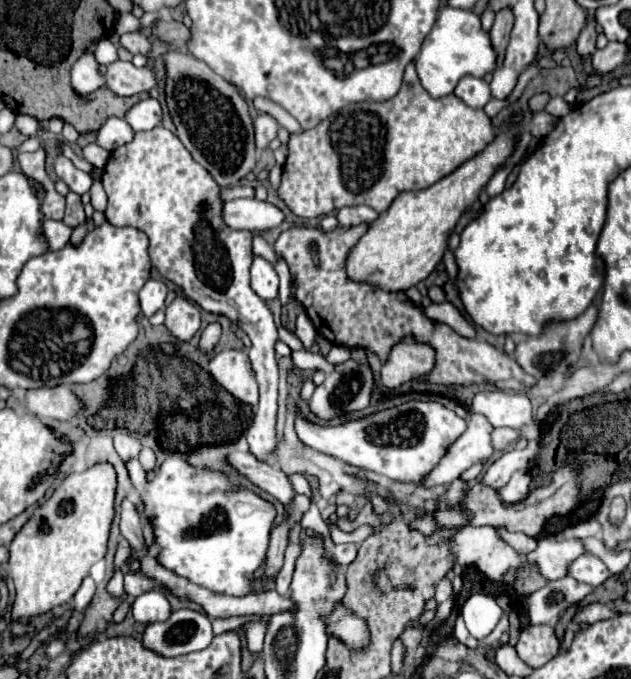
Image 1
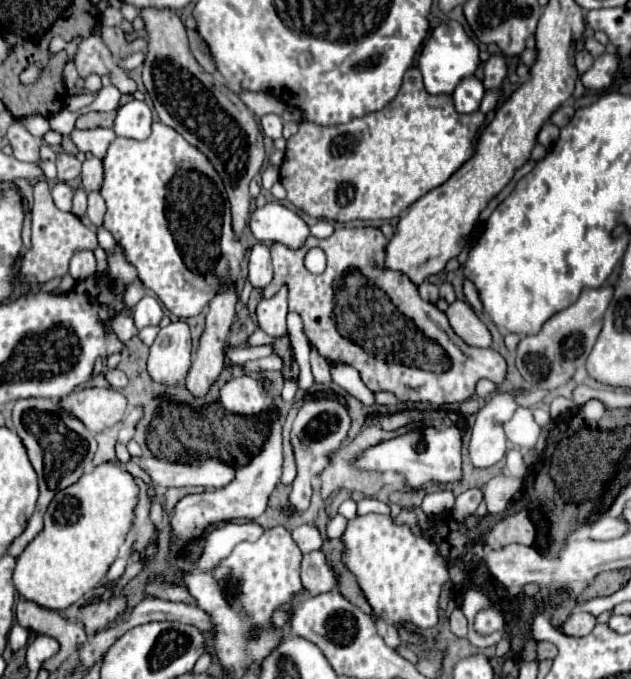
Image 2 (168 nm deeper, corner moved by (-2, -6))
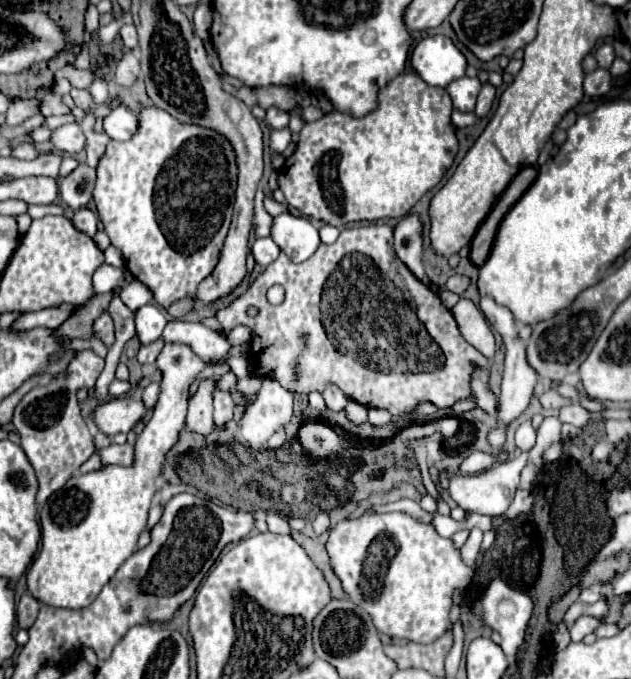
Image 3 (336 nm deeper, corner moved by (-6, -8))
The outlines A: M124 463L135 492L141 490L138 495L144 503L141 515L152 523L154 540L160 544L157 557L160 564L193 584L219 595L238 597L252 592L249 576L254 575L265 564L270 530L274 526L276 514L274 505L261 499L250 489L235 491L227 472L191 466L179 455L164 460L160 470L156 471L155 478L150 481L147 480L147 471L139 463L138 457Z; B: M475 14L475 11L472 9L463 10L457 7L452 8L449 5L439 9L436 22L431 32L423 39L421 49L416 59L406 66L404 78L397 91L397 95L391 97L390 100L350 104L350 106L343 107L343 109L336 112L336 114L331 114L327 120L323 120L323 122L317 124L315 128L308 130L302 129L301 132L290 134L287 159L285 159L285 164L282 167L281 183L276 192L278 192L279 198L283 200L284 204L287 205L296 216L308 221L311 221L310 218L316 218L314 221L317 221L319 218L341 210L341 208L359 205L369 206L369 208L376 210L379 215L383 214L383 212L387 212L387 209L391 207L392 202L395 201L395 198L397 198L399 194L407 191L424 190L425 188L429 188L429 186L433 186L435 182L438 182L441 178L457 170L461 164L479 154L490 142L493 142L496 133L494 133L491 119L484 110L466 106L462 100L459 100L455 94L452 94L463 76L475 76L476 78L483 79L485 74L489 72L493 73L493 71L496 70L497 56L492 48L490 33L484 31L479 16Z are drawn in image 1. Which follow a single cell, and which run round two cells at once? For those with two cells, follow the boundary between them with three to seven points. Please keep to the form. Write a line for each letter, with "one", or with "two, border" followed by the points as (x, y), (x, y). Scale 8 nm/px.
A: one
B: two, border (415, 60), (415, 70), (420, 84), (432, 97), (441, 97), (451, 93)

